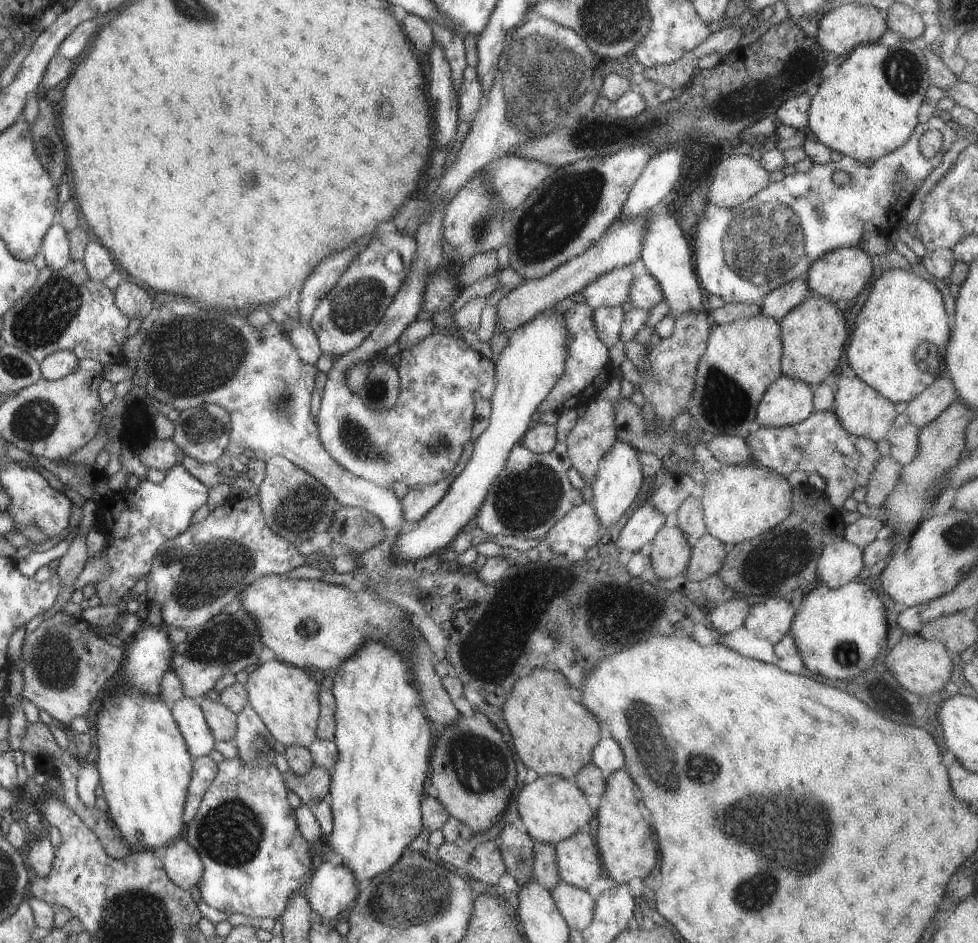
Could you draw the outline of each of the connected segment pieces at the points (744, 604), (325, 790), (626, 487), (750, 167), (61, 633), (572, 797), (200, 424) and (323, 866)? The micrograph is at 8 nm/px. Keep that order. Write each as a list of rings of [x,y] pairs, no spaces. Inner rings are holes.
[[[730,599],[714,608],[708,618],[721,635],[728,634],[745,623],[750,609],[747,600]]]
[[[313,765],[305,775],[300,776],[289,770],[284,774],[283,779],[287,790],[298,794],[303,804],[309,807],[329,794],[331,773],[316,765]]]
[[[617,438],[612,448],[600,461],[593,483],[590,485],[593,488],[591,503],[602,525],[603,534],[626,512],[642,488],[644,476],[642,475],[642,464],[638,457],[639,452],[630,443],[625,443]]]
[[[732,154],[722,160],[707,190],[707,202],[722,208],[734,208],[770,184],[770,173],[750,156]]]
[[[58,609],[46,615],[40,626],[23,639],[21,658],[18,662],[10,660],[10,666],[12,669],[16,667],[21,670],[23,676],[21,697],[32,702],[38,710],[48,712],[52,718],[59,720],[68,729],[71,722],[78,716],[90,719],[89,712],[92,702],[99,700],[106,682],[120,668],[125,652],[124,644],[114,646],[108,643],[84,619],[62,613],[62,611]]]
[[[538,775],[531,784],[526,784],[518,797],[518,812],[522,828],[541,843],[558,844],[580,830],[593,827],[595,812],[592,812],[585,795],[575,779],[565,779],[558,775]]]
[[[209,404],[190,407],[182,411],[173,423],[175,431],[172,440],[180,448],[182,456],[199,460],[201,463],[214,463],[220,460],[231,433],[231,420],[228,411]]]
[[[324,861],[312,872],[305,897],[316,914],[325,922],[334,923],[340,912],[354,904],[359,885],[348,867]]]

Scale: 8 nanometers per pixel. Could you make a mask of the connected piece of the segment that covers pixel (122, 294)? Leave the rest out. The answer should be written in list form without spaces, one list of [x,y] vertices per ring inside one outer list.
[[[134,280],[122,282],[113,291],[115,305],[124,316],[129,318],[146,318],[152,309],[152,298],[143,286]]]

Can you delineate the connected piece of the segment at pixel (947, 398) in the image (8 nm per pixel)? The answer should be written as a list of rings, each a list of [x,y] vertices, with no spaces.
[[[940,373],[926,390],[907,402],[905,412],[909,422],[920,429],[942,414],[958,398],[956,387],[953,387],[951,380]]]

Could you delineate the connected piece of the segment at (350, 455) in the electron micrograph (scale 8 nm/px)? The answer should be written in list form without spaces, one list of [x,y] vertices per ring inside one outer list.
[[[443,202],[433,213],[430,213],[417,227],[417,255],[414,257],[411,269],[407,274],[403,288],[392,299],[384,316],[379,320],[377,327],[352,351],[339,356],[327,372],[327,381],[321,393],[321,406],[316,420],[317,433],[330,456],[342,468],[365,478],[376,486],[385,489],[392,488],[392,483],[399,480],[406,486],[416,487],[428,483],[435,483],[443,479],[456,466],[460,456],[444,456],[444,448],[448,446],[463,446],[472,438],[474,422],[474,406],[476,400],[484,398],[490,400],[495,389],[495,362],[481,356],[479,351],[473,350],[462,338],[430,333],[423,339],[416,341],[410,348],[398,354],[399,389],[396,404],[386,412],[376,413],[362,402],[358,393],[353,393],[347,385],[346,371],[355,364],[369,362],[374,355],[395,343],[403,330],[422,313],[423,294],[428,277],[444,260],[445,238],[443,237],[443,216],[449,202]]]

